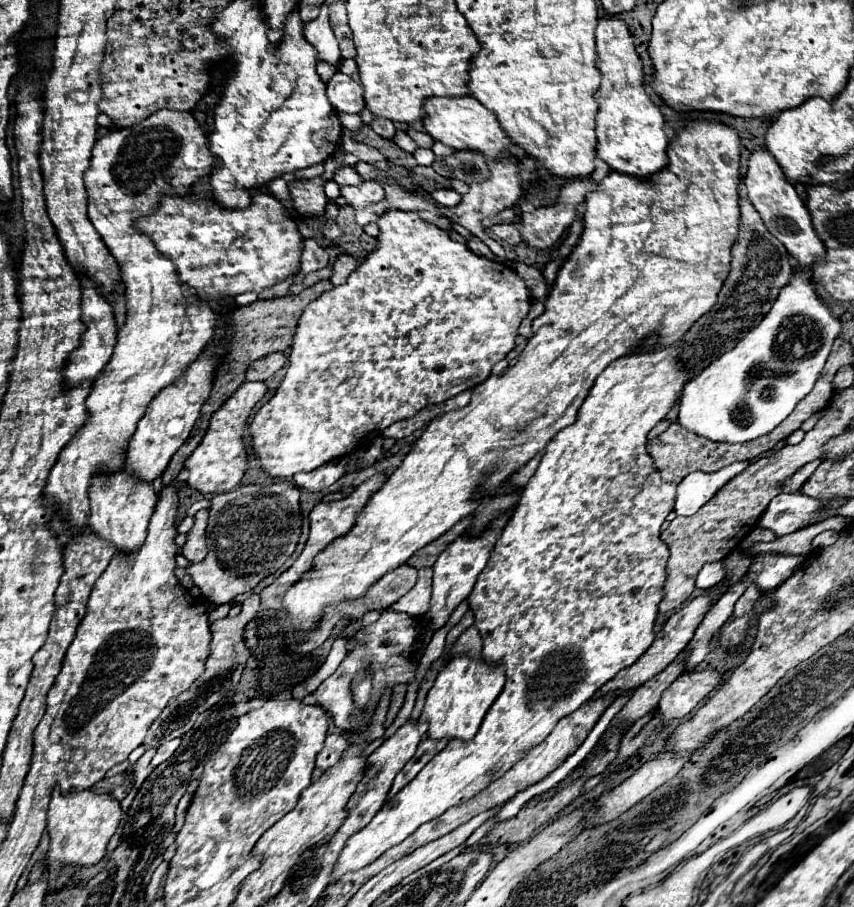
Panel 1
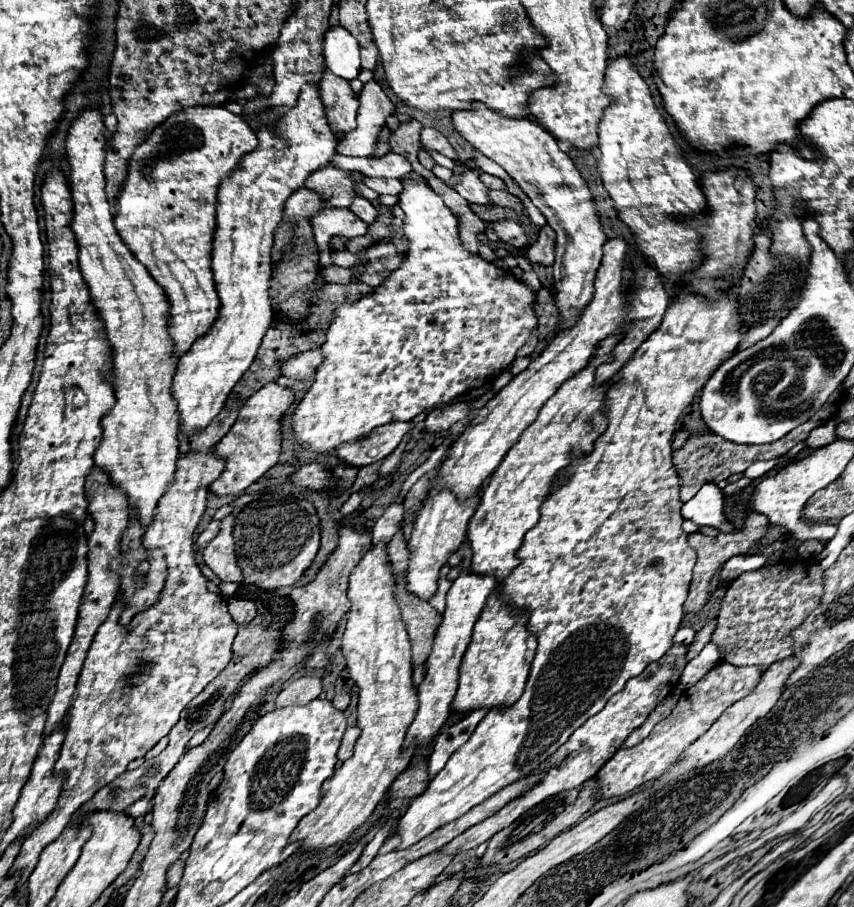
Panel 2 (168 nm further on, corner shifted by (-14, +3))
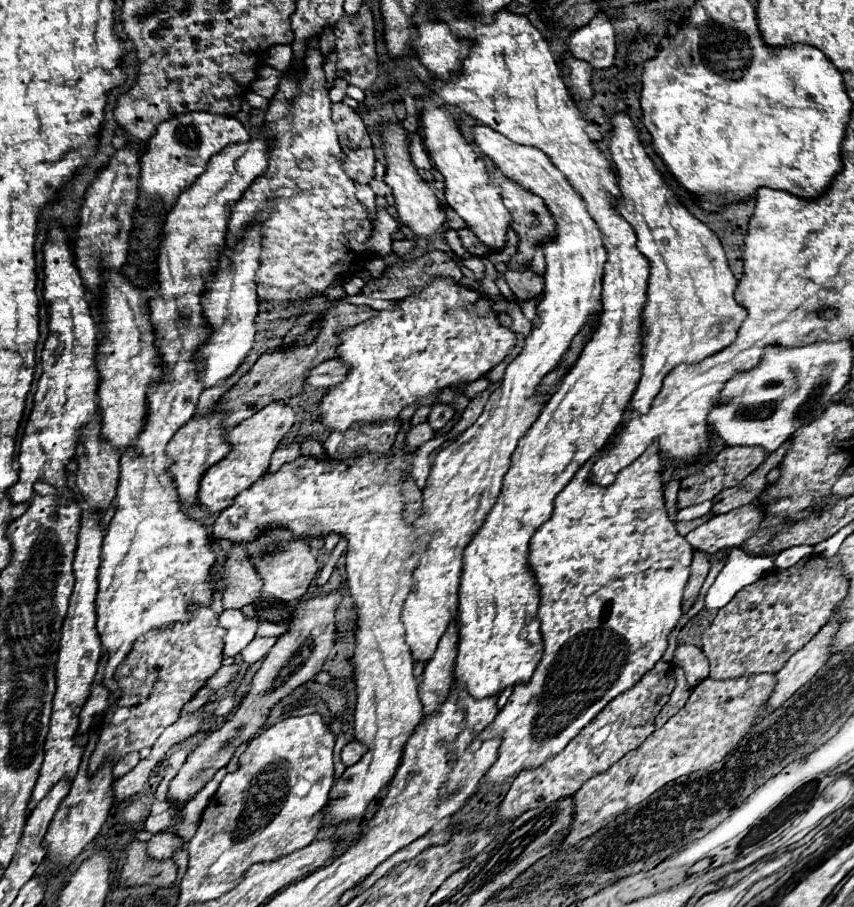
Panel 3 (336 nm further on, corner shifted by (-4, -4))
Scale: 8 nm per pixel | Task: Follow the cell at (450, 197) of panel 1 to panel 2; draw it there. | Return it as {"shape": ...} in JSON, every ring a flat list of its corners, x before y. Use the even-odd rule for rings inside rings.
{"shape":[[469,169,467,173,461,175,461,179,455,185,455,191,467,201,467,203,477,203,477,205,491,205,489,199,489,189,487,185,481,181,479,173]]}

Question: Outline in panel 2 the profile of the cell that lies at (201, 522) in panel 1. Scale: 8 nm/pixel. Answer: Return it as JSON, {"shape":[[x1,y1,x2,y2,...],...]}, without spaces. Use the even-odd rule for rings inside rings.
{"shape":[[225,517,221,521,221,531,219,535,207,545,203,551,205,555,205,565,221,579,221,581,231,581,231,583,241,583,243,573,237,565,235,557,235,539,233,539,233,527,235,527,235,517]]}

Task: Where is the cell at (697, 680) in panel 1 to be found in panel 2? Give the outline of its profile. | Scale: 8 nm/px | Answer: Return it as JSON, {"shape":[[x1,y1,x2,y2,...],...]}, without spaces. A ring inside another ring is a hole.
{"shape":[[725,661,717,663,703,679,699,679,691,689,681,695,671,715,659,721,647,739,643,739,635,747,619,749,619,753,615,753,615,757,597,773,595,779,599,781,599,797,623,797,629,795,633,789,661,777,671,765,681,759,683,751,723,715,727,707,747,697,757,687,763,671,765,667,735,667]]}

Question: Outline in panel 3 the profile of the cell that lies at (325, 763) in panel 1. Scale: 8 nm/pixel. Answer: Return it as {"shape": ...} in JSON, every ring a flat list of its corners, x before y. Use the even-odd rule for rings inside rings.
{"shape":[[351,740,351,742,347,742,345,748,341,750,341,762,343,762,345,766,351,766,351,764,355,764,363,754,365,754,365,746,359,744,359,742,355,742,355,740]]}

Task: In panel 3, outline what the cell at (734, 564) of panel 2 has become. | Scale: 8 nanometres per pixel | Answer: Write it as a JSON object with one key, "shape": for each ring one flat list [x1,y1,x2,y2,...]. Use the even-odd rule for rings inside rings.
{"shape":[[805,544,803,546,791,546,791,548,775,554,773,564,775,564,775,568,789,568,795,562,799,562,801,558,811,556,811,552,813,552,813,546,805,546]]}

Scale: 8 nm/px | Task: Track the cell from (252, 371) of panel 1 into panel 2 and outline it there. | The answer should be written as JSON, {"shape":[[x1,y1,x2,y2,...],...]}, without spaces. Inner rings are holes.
{"shape":[[319,349,305,351,305,353,293,357,293,361,287,361,283,365,283,377,289,377,289,379,313,377,321,363,323,363,323,353]]}

